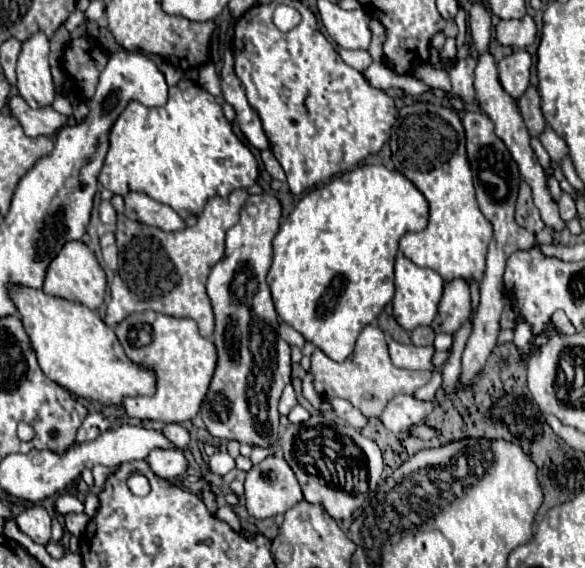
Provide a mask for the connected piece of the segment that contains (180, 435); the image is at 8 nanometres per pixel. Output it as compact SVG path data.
M166 424L166 426L162 428L162 432L164 432L164 434L166 434L166 438L168 438L168 440L172 440L178 448L188 446L190 432L188 432L184 426L180 426L180 424Z

